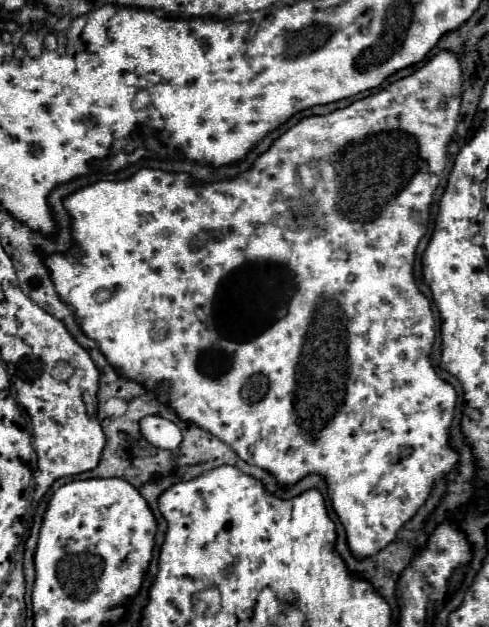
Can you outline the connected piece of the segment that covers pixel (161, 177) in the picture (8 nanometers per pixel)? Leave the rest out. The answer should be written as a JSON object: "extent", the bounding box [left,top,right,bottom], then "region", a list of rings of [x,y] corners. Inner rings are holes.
{"extent":[45,52,463,558],"region":[[[439,52],[411,76],[389,84],[377,94],[327,116],[303,118],[279,136],[273,146],[255,160],[249,172],[239,174],[235,180],[193,188],[187,174],[143,168],[129,180],[99,180],[85,186],[65,198],[65,208],[73,216],[75,248],[67,254],[45,258],[57,294],[75,308],[83,332],[99,344],[105,358],[123,376],[147,388],[167,382],[171,406],[175,406],[183,420],[195,422],[199,428],[215,434],[229,444],[241,460],[271,472],[283,488],[297,484],[309,474],[323,476],[333,510],[347,532],[347,546],[355,558],[369,558],[383,550],[395,538],[403,522],[427,500],[433,482],[457,464],[457,452],[447,446],[455,388],[443,382],[431,368],[429,352],[435,340],[433,314],[431,304],[415,286],[413,262],[417,244],[427,232],[429,204],[447,162],[447,142],[457,126],[463,92],[461,76],[463,70],[457,56]],[[197,310],[203,310],[203,320],[197,316]]]}

